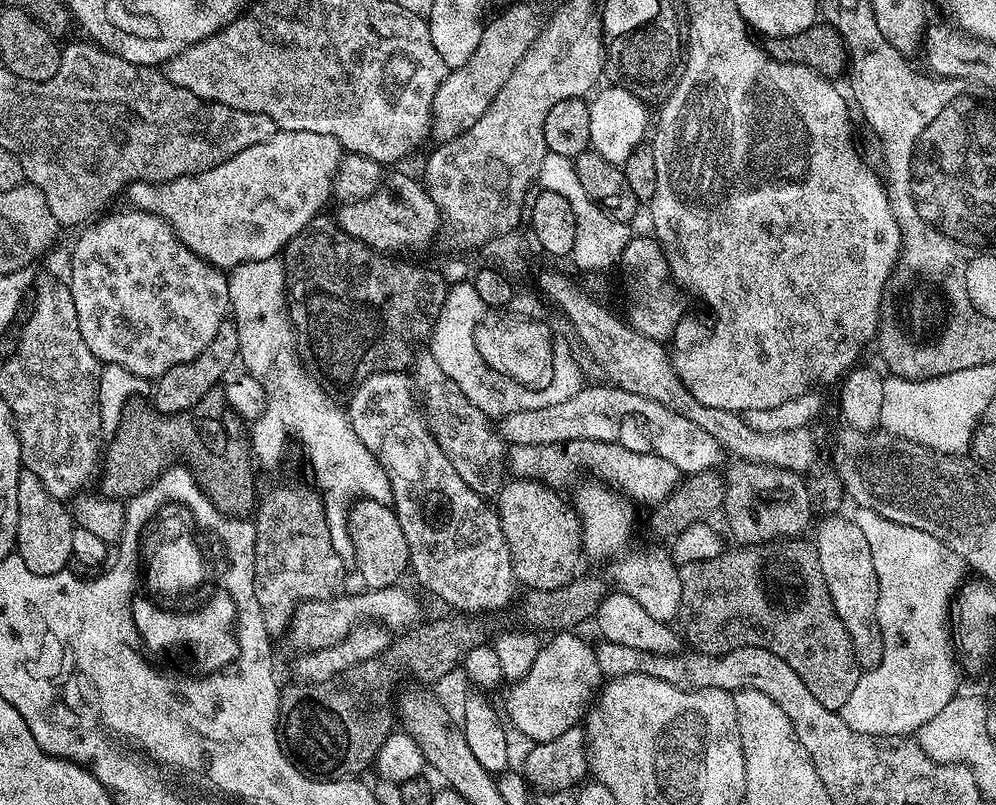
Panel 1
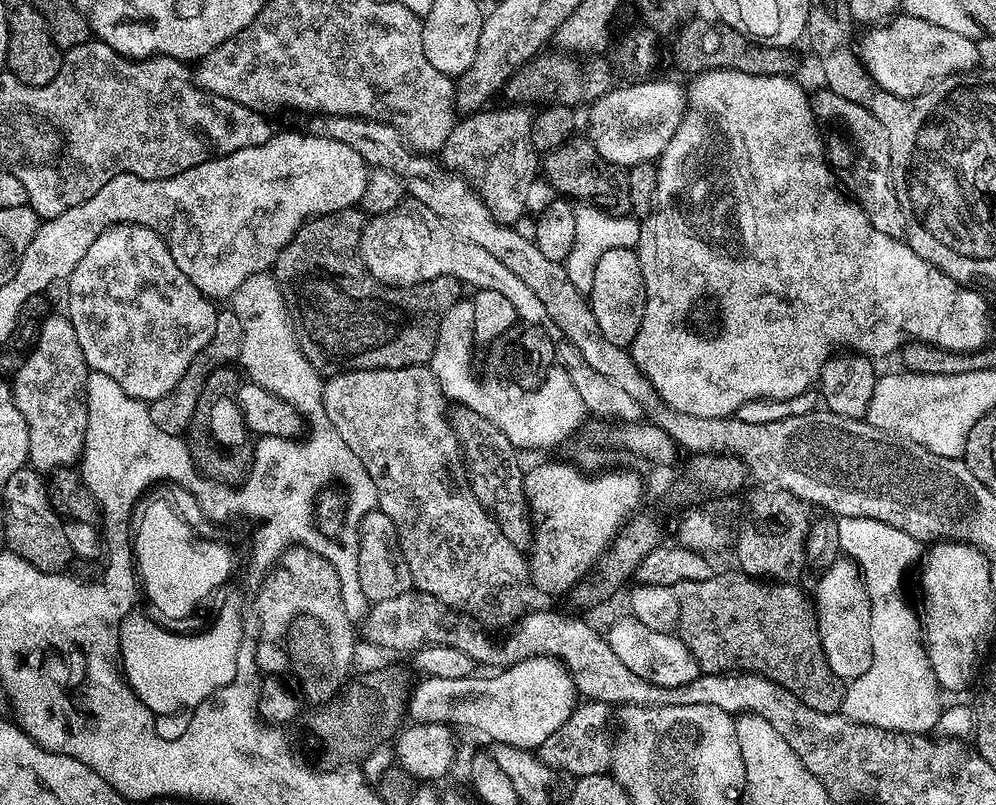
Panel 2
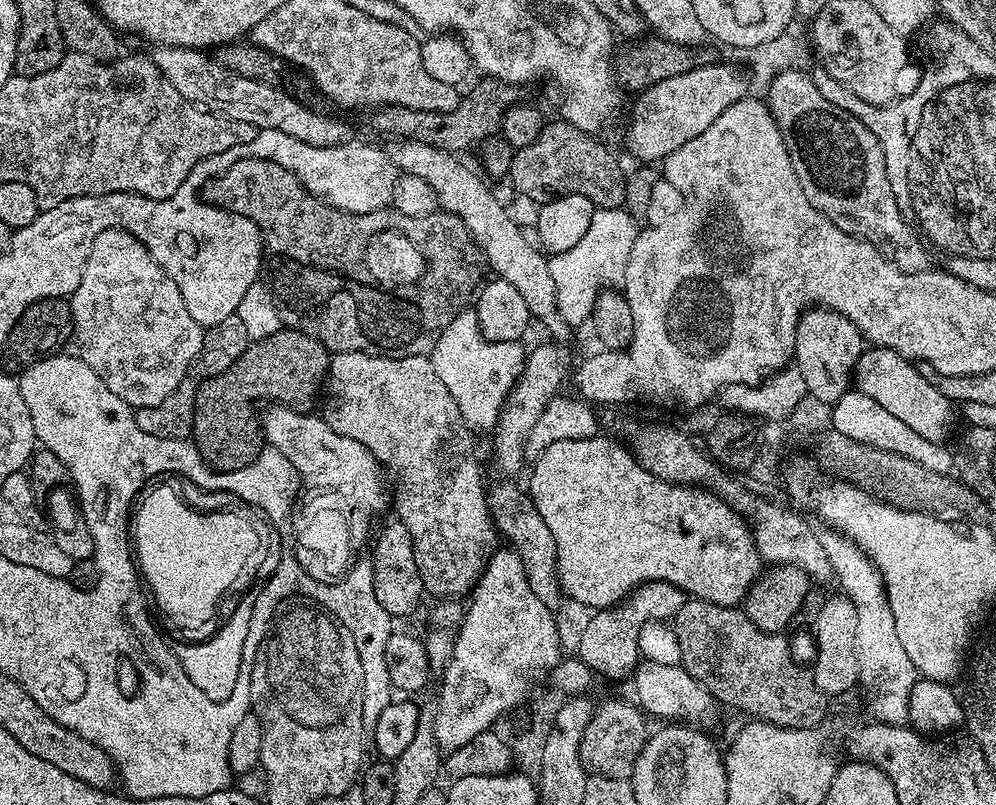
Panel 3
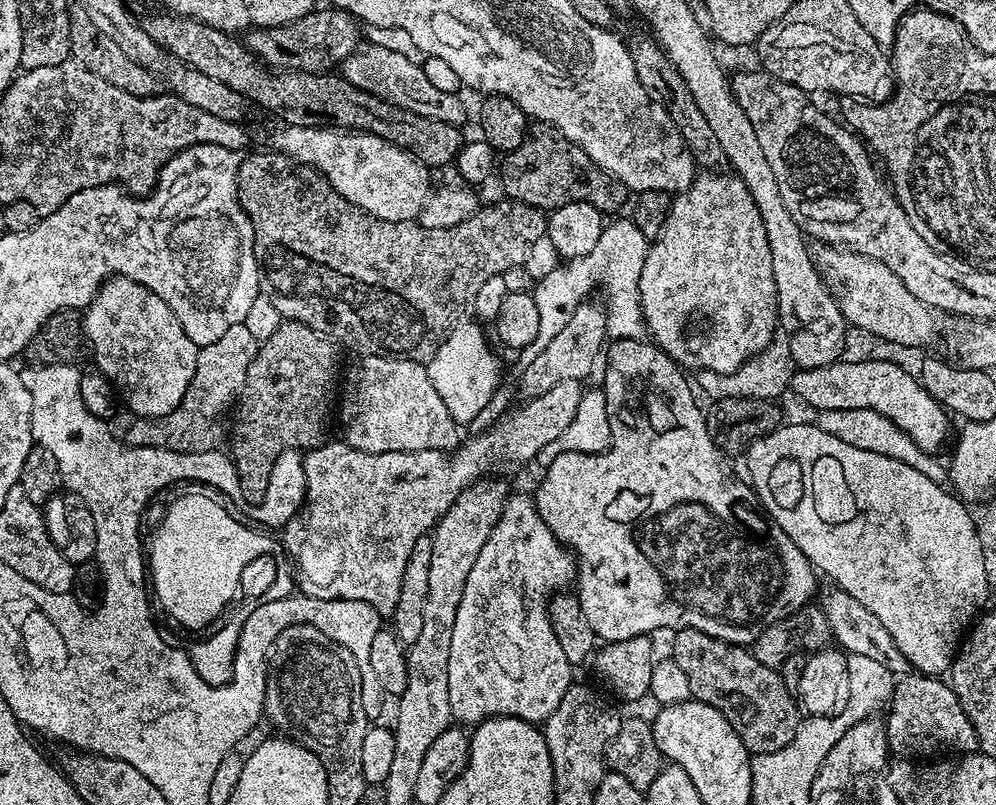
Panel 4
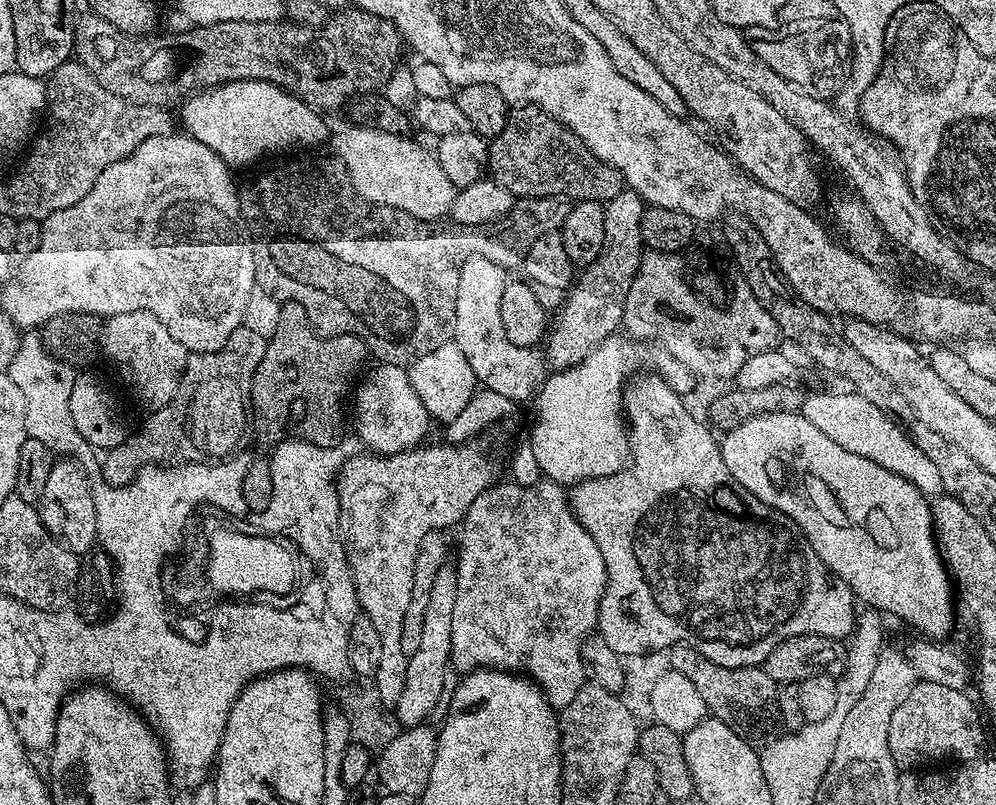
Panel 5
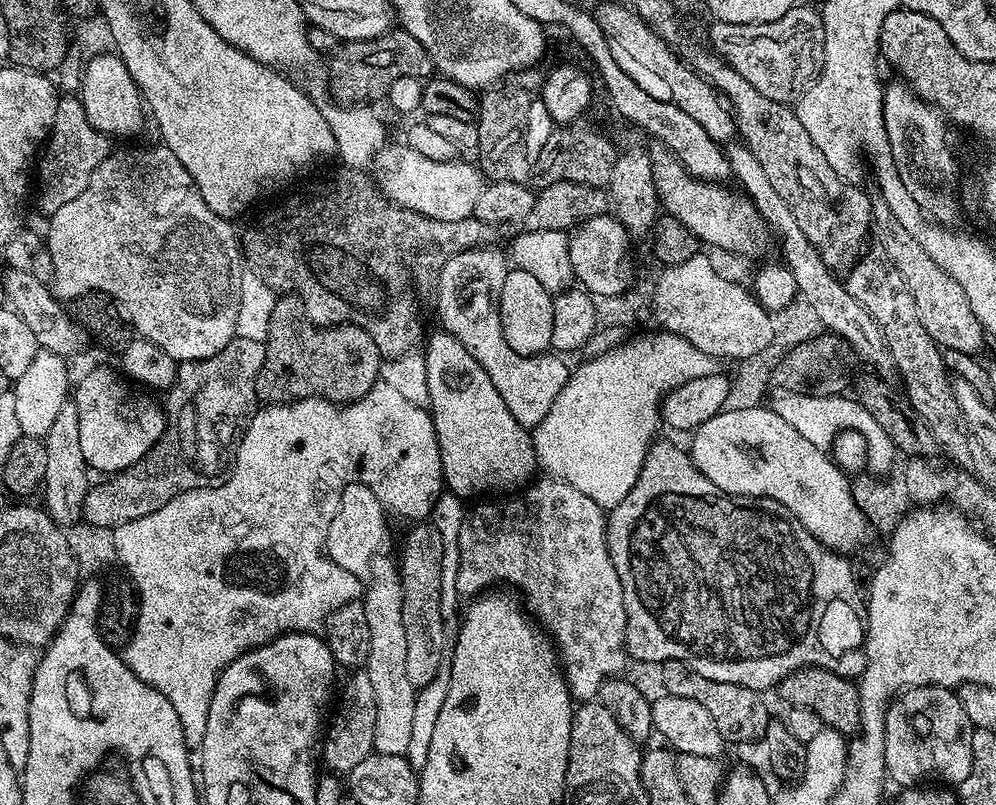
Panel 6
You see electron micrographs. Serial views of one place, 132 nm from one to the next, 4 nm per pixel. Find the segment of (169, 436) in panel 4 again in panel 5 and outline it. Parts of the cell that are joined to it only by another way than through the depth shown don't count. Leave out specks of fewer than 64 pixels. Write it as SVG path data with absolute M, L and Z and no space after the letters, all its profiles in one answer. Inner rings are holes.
M244 328L234 330L224 347L216 352L191 353L184 367L184 376L180 380L174 398L166 406L147 413L144 425L136 433L129 435L123 444L107 449L104 465L100 472L103 483L113 486L129 484L139 472L149 466L175 466L178 464L202 464L220 462L240 444L244 436L244 423L249 423L250 397L252 395L252 379L258 370L258 362L262 362L262 354L266 354L267 339Z

